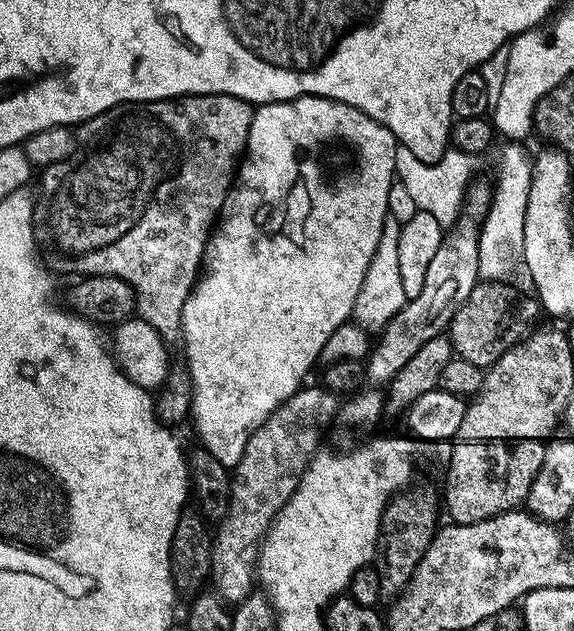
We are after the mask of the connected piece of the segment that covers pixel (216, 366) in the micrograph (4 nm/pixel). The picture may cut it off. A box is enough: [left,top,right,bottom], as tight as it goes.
[182,100,399,470]

